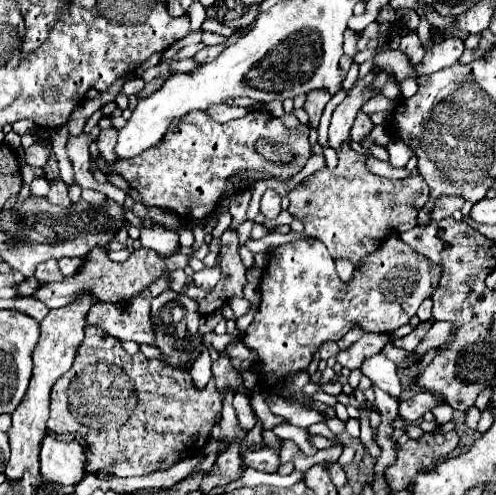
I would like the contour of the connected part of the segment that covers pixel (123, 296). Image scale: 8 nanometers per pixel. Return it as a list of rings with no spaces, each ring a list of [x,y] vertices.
[[[93,248],[93,252],[89,252],[89,256],[83,258],[83,266],[73,276],[67,276],[61,282],[55,282],[55,284],[41,286],[33,294],[33,298],[35,300],[41,300],[49,308],[61,308],[65,304],[75,302],[81,294],[91,292],[91,296],[95,296],[99,302],[123,304],[123,302],[139,296],[157,278],[161,278],[163,274],[167,274],[169,272],[169,266],[171,266],[171,272],[173,270],[179,270],[181,268],[181,260],[179,258],[181,258],[181,252],[177,252],[175,256],[171,256],[171,264],[169,264],[167,258],[161,260],[161,256],[157,256],[153,250],[141,248],[141,250],[135,250],[125,262],[113,262],[107,256],[107,248]]]

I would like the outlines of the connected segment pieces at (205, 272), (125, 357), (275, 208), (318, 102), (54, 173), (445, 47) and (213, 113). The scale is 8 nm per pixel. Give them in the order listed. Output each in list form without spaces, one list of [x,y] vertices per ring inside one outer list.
[[[217,266],[215,268],[203,268],[201,272],[193,274],[195,286],[199,286],[203,290],[213,290],[213,286],[219,282],[219,278],[221,278],[221,270]]]
[[[87,326],[84,332],[84,339],[77,353],[81,357],[76,359],[87,359],[87,355],[93,355],[92,364],[115,364],[123,368],[125,374],[131,376],[131,380],[135,380],[137,384],[137,406],[133,408],[131,418],[117,428],[101,430],[101,432],[97,432],[97,428],[85,428],[85,424],[81,424],[73,416],[73,412],[69,412],[71,374],[65,374],[51,390],[51,416],[47,428],[55,434],[75,432],[87,440],[87,446],[91,448],[87,470],[93,474],[99,472],[101,468],[109,470],[111,464],[117,462],[115,474],[119,478],[141,476],[141,474],[151,474],[155,470],[167,470],[177,462],[189,458],[189,454],[191,456],[199,454],[211,436],[217,414],[221,412],[223,396],[215,388],[215,380],[211,380],[205,386],[207,390],[195,390],[197,386],[193,384],[187,370],[171,368],[165,362],[149,360],[143,354],[131,356],[123,350],[123,344],[115,336],[105,334],[105,330],[101,330],[99,326]]]
[[[267,190],[261,198],[261,212],[267,218],[277,218],[281,212],[281,194],[277,190]]]
[[[317,90],[317,92],[309,92],[309,94],[307,94],[307,100],[305,100],[305,106],[303,106],[303,108],[305,108],[305,112],[309,114],[313,128],[319,126],[323,108],[325,108],[325,104],[327,104],[329,100],[331,100],[331,94],[325,92],[325,90]]]
[[[51,156],[43,168],[45,168],[45,180],[51,184],[59,176],[59,162],[57,162],[57,158]]]
[[[447,38],[443,44],[435,44],[433,52],[425,54],[425,60],[417,66],[417,72],[419,74],[431,74],[431,72],[437,72],[445,66],[453,66],[459,62],[463,52],[465,52],[463,40]]]
[[[217,104],[217,106],[211,106],[207,110],[207,114],[215,120],[215,122],[229,122],[229,120],[235,120],[235,118],[241,118],[249,112],[249,108],[241,108],[241,106],[229,106],[229,104]]]

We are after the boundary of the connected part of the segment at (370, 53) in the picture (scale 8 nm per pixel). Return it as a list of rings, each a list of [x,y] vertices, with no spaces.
[[[359,43],[357,44],[359,52],[352,59],[354,63],[361,64],[372,59],[375,65],[383,67],[388,73],[391,70],[399,82],[409,77],[419,78],[419,75],[414,72],[409,57],[401,50],[370,50],[365,47],[366,45]]]

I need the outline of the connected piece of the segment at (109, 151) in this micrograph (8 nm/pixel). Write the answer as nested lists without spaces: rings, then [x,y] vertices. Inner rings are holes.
[[[117,128],[101,130],[97,142],[99,142],[99,152],[101,152],[101,156],[103,156],[107,162],[115,162],[113,148],[117,146]]]

